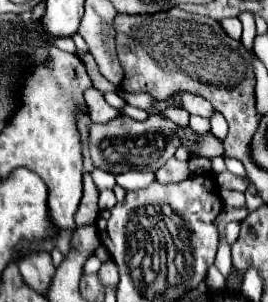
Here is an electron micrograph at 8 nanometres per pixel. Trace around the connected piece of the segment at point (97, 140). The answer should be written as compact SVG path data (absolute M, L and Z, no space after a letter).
M151 115L145 121L135 121L131 117L117 117L109 123L93 123L91 125L91 159L95 163L95 167L109 171L109 173L125 173L125 171L155 171L159 167L165 165L165 161L169 161L179 143L185 145L185 149L195 155L195 157L225 157L225 149L223 149L223 141L219 137L215 137L213 133L207 135L197 135L191 131L191 127L177 127L173 121L165 119L165 117L157 117Z

